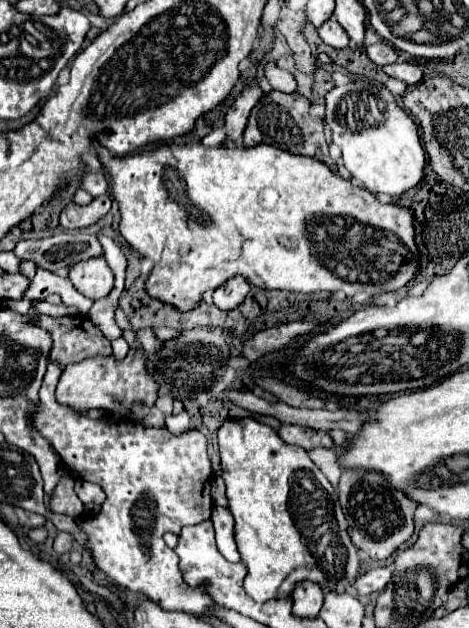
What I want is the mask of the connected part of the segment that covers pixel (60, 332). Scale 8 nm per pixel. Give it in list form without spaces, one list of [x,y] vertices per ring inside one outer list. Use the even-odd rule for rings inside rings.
[[[39,316],[39,324],[51,334],[53,348],[49,358],[57,358],[61,366],[79,362],[87,356],[111,354],[109,340],[87,316],[51,318]]]

